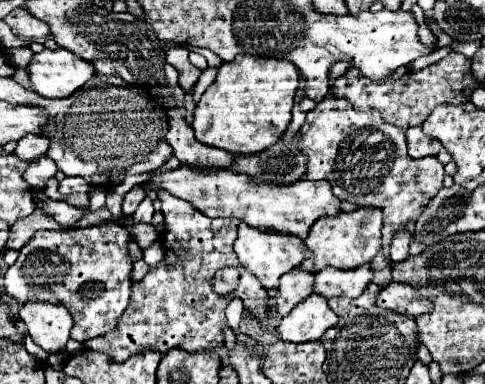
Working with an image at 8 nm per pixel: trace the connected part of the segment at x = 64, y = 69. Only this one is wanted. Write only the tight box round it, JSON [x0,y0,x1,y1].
[27,47,95,99]

